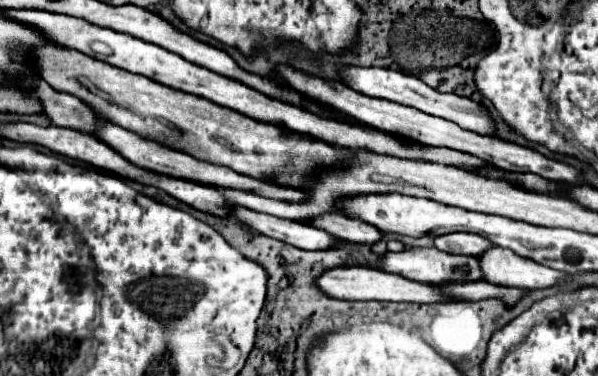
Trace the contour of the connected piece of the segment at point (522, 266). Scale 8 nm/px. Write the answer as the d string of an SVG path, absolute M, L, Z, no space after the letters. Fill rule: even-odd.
M498 246L478 254L476 260L484 280L508 288L546 288L564 276L564 272L550 270L534 260L522 258Z

